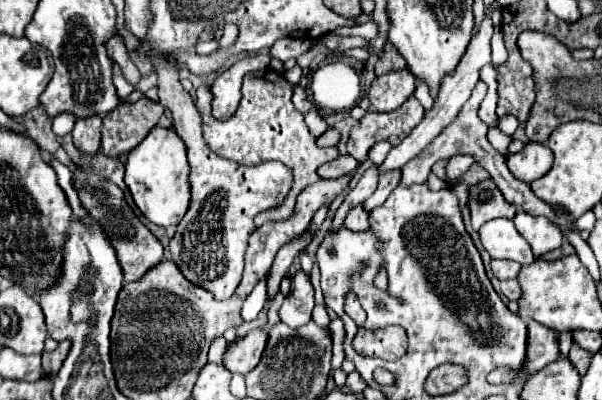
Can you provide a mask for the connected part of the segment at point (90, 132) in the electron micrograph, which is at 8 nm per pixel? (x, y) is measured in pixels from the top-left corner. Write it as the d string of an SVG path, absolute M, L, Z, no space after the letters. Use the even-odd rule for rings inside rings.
M100 115L78 119L76 125L74 125L74 131L72 131L74 145L80 151L96 153L100 149L100 127L102 127L102 117Z

